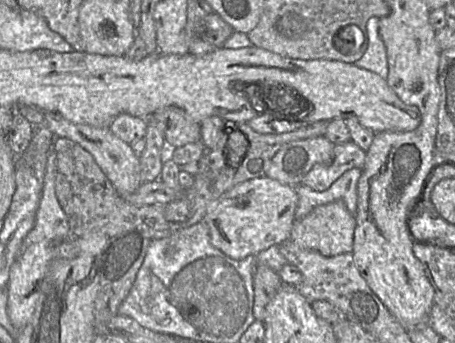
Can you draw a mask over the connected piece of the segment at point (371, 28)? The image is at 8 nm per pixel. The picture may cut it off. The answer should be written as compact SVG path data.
M371 17L367 22L368 46L363 57L354 64L359 68L372 71L383 79L388 77L386 47L379 34L379 19Z

